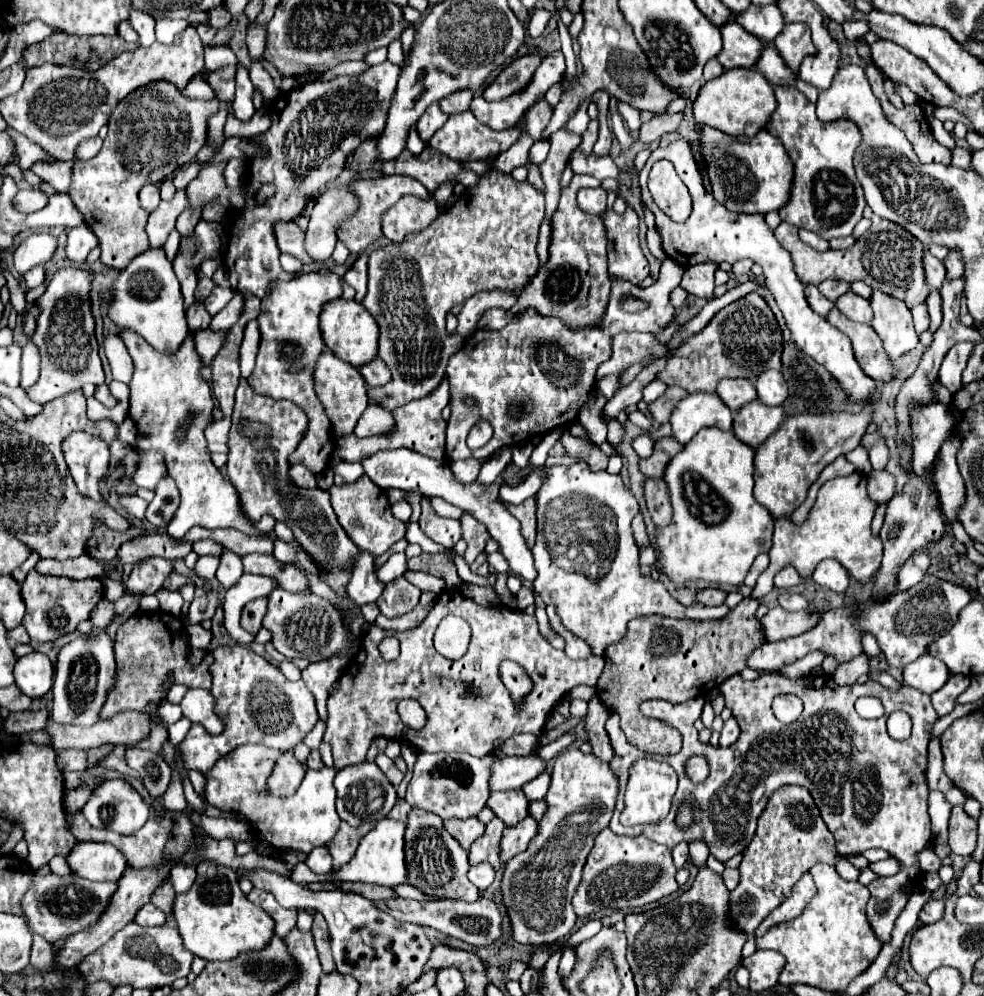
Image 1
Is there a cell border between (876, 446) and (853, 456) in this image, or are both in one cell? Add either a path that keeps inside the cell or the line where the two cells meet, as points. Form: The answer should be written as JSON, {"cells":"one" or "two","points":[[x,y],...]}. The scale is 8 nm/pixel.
{"cells":"two","points":[[860,445],[863,445],[867,449],[869,462],[872,466],[872,471]]}

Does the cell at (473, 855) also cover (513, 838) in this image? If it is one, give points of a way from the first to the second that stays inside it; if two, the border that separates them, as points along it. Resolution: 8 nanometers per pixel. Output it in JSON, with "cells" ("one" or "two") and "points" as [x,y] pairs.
{"cells":"two","points":[[503,864],[501,860],[500,843],[506,827]]}

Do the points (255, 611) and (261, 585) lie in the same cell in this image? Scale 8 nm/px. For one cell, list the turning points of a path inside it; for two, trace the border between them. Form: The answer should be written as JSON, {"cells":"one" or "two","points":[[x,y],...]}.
{"cells":"two","points":[[255,635],[247,632],[242,627],[240,623],[241,616],[244,607],[248,603],[260,597],[266,597]]}

